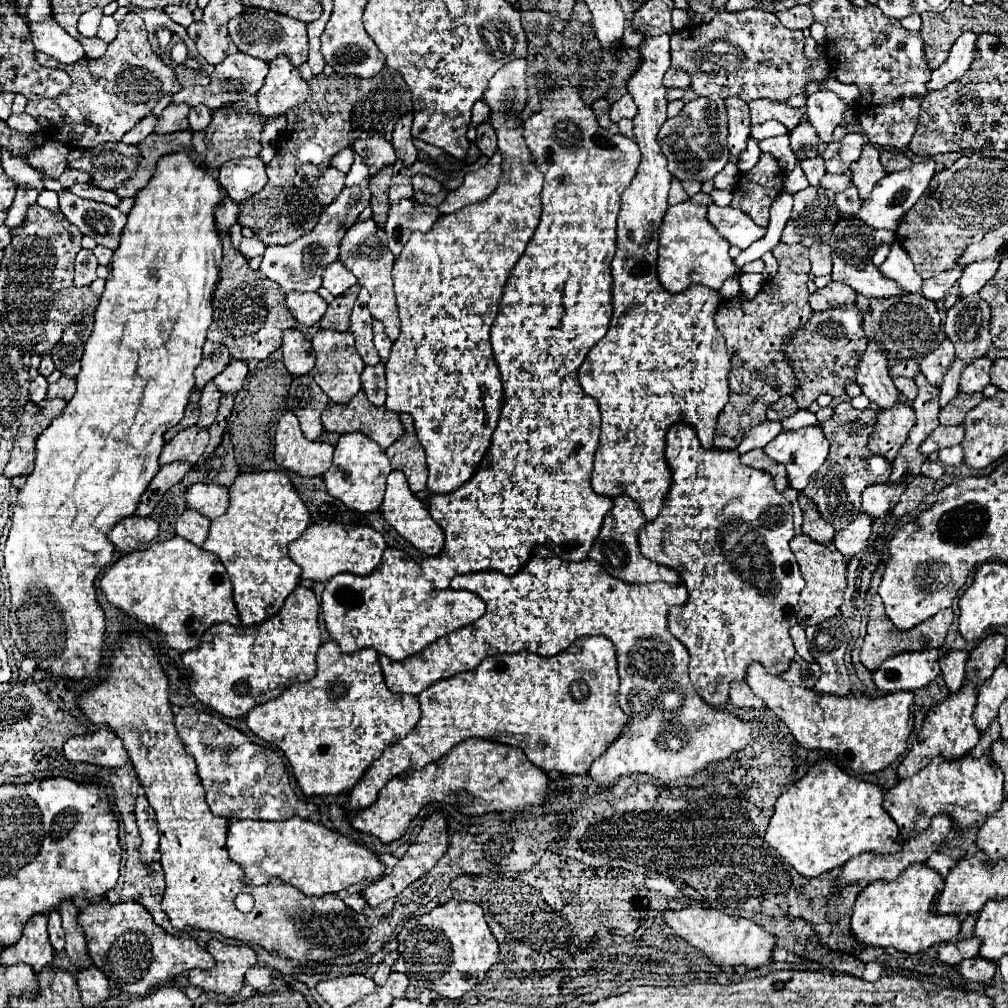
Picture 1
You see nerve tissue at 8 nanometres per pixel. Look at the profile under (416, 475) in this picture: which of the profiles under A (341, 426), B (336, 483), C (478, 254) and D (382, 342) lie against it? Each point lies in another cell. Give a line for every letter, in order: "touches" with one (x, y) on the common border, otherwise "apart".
A: touches (401, 435)
B: touches (388, 459)
C: touches (420, 445)
D: apart

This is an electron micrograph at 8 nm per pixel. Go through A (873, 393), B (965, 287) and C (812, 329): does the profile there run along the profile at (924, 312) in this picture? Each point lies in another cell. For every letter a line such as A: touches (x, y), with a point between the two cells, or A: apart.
A: touches (878, 348)
B: apart
C: touches (862, 322)

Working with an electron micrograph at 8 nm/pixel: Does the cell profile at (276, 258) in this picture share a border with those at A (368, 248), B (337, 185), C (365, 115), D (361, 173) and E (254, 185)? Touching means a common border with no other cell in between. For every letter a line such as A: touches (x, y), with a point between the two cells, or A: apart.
A: touches (342, 238)
B: touches (336, 197)
C: touches (301, 235)
D: touches (358, 184)
E: apart

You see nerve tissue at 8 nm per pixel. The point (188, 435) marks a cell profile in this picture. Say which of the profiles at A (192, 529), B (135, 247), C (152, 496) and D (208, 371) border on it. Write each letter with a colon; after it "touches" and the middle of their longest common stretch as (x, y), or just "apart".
A: apart
B: touches (160, 454)
C: touches (177, 461)
D: apart

